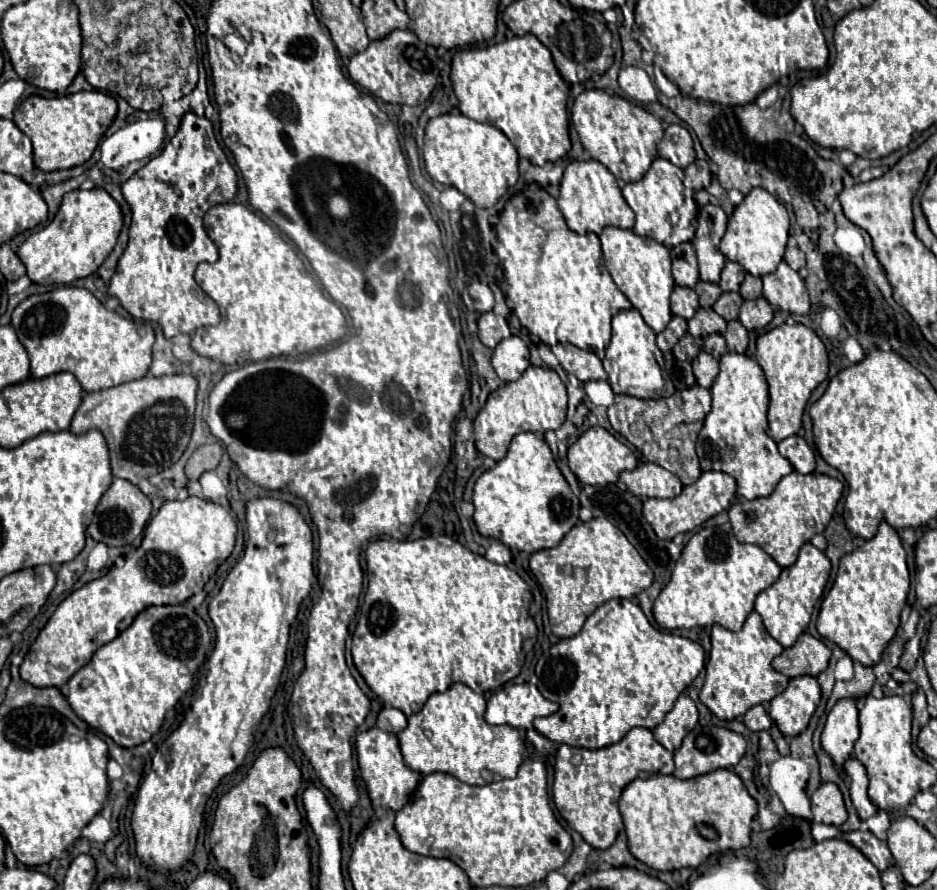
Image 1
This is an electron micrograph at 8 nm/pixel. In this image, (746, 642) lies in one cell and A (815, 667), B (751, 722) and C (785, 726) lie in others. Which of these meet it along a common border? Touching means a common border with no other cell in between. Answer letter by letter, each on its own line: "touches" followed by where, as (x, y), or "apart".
A: touches (778, 670)
B: touches (753, 706)
C: touches (779, 693)

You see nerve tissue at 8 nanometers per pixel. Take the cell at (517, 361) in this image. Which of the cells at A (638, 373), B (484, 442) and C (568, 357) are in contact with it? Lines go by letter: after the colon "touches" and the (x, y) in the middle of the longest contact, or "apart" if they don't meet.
A: apart
B: touches (519, 377)
C: apart

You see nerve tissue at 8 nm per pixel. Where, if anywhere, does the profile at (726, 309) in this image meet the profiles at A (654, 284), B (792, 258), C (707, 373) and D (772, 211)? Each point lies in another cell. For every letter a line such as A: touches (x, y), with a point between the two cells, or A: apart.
A: apart
B: apart
C: apart
D: apart

